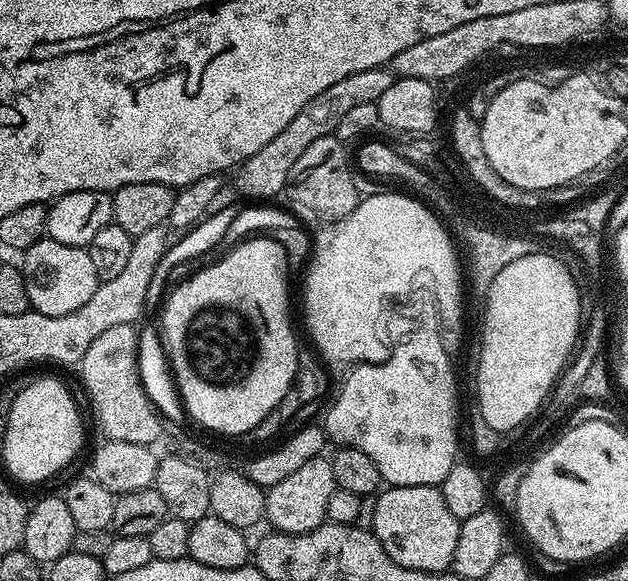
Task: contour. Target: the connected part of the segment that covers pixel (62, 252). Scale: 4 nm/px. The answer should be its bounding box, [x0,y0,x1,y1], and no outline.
[21,238,101,316]

